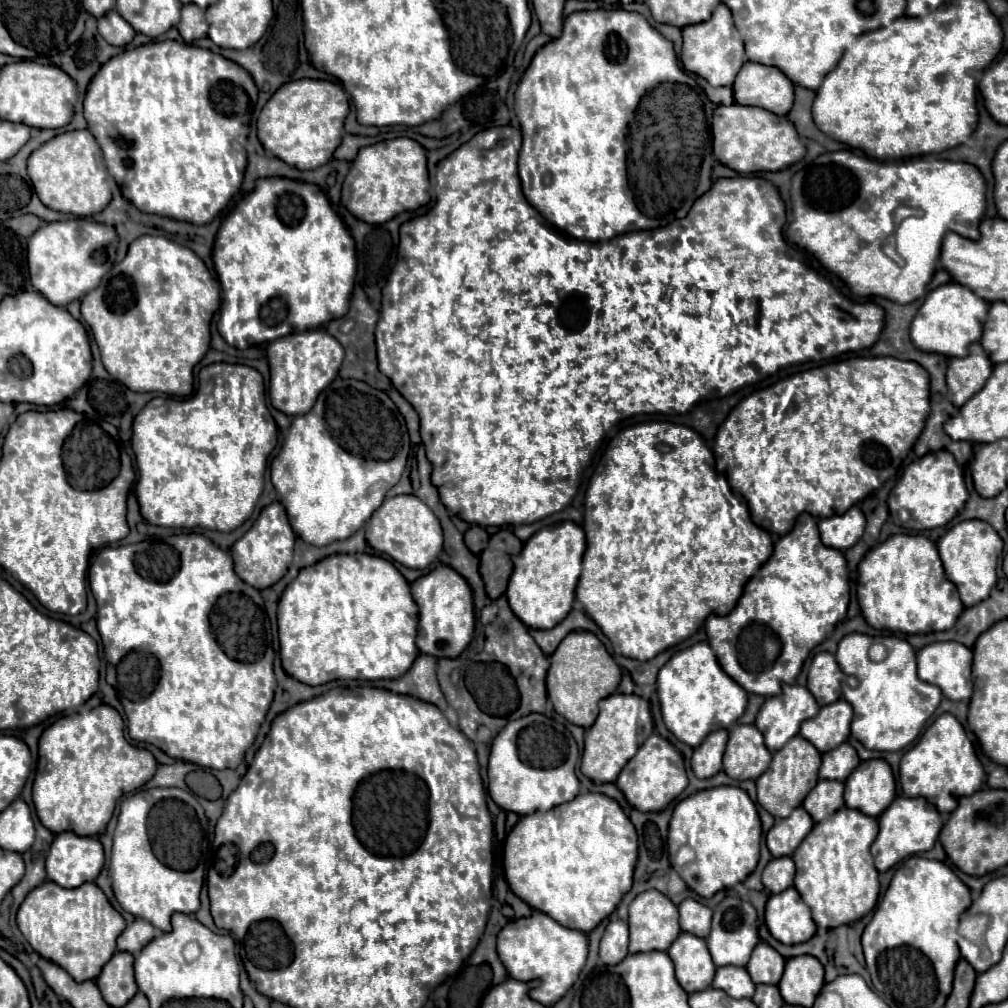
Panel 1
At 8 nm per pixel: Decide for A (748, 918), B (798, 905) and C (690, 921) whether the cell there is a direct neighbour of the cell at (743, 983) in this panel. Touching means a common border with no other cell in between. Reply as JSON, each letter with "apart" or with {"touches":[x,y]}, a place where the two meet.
{"A":{"touches":[732,965]},"B":"apart","C":"apart"}

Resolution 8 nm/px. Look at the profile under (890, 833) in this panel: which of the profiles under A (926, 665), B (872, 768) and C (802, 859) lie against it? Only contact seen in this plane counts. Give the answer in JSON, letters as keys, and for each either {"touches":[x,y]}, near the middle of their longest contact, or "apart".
{"A":"apart","B":{"touches":[888,806]},"C":{"touches":[872,844]}}

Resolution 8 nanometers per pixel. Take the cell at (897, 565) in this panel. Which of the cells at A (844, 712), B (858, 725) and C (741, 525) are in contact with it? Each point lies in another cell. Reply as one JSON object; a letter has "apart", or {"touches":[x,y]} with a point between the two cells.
{"A":"apart","B":{"touches":[895,633]},"C":"apart"}

